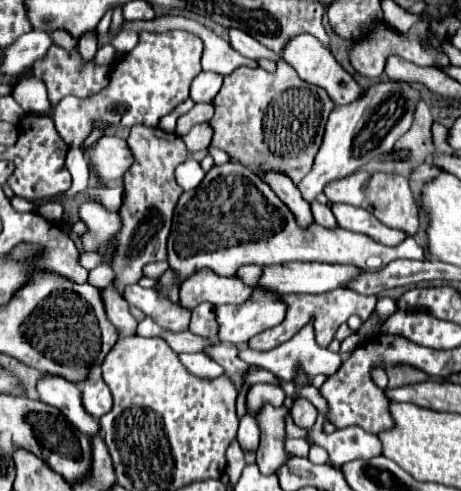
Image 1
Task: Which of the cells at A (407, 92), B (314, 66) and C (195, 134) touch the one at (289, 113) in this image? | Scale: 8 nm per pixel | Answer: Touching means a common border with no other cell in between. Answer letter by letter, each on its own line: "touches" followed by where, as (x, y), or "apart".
A: touches (318, 147)
B: touches (309, 82)
C: touches (212, 133)

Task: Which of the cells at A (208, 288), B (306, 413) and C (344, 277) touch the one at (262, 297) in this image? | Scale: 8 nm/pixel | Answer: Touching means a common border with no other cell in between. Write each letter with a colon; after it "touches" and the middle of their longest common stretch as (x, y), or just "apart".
A: touches (238, 303)
B: apart
C: touches (270, 290)

